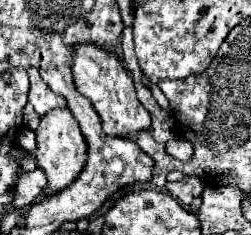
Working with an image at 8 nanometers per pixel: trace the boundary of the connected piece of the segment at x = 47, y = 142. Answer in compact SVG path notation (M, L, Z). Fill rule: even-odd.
M67 106L55 108L41 118L41 124L37 128L35 160L37 160L37 166L43 168L45 174L47 174L47 180L49 180L47 186L45 186L47 196L67 188L79 176L79 172L83 170L85 160L87 160L87 142L81 134L81 128L79 128L73 112Z

